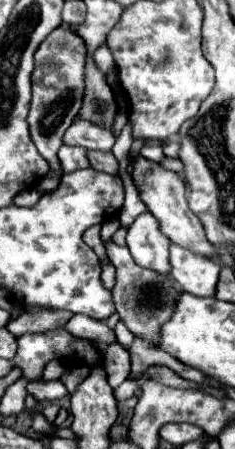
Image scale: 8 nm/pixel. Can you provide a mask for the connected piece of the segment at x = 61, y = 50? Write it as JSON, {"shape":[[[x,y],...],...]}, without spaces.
{"shape":[[[57,26],[35,50],[35,70],[31,74],[33,98],[29,112],[31,140],[51,168],[59,166],[57,150],[63,144],[63,134],[83,104],[83,72],[85,72],[85,42],[71,28]]]}

